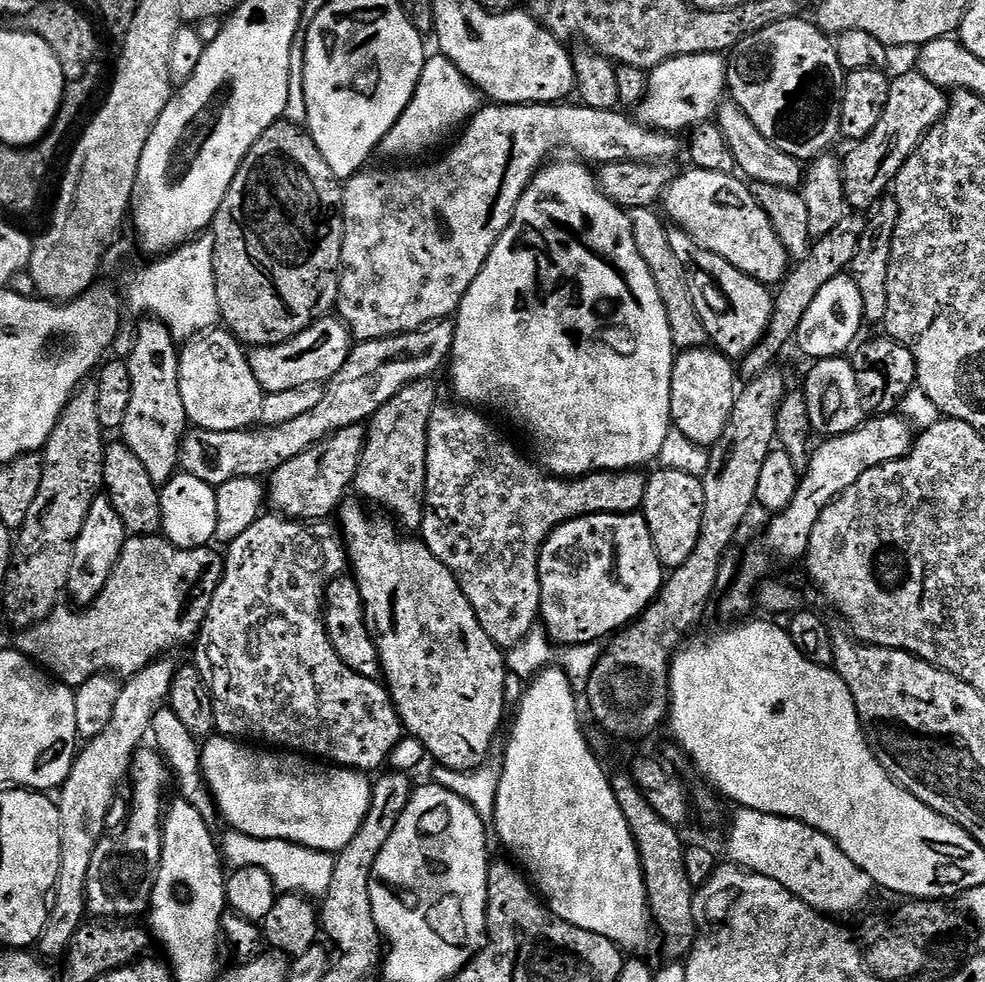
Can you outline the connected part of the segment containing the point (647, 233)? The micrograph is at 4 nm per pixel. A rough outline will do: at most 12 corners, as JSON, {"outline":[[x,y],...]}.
{"outline":[[633,208],[638,250],[666,306],[673,349],[705,347],[688,272],[661,213]]}

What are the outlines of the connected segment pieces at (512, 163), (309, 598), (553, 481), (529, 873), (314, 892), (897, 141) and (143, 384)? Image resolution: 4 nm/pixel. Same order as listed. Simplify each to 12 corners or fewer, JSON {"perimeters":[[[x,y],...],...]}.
{"perimeters":[[[576,102],[484,106],[437,164],[344,189],[357,341],[455,317],[536,173],[672,162]],[[328,520],[227,545],[195,641],[216,732],[372,774],[405,735],[334,650]],[[437,402],[424,545],[517,648],[559,524],[644,507],[645,473],[565,478]],[[555,666],[504,748],[496,836],[552,913],[640,954],[644,871]],[[222,836],[229,869],[258,866],[277,893],[323,897],[334,856],[289,840]],[[918,70],[890,83],[878,126],[843,157],[844,197],[871,209],[948,113]],[[155,318],[135,329],[122,443],[163,486],[189,431],[181,349]]]}

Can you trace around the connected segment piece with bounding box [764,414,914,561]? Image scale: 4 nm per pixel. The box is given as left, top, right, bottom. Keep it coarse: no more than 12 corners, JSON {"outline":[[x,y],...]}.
{"outline":[[880,414],[815,445],[764,544],[808,555],[814,522],[866,470],[912,450],[914,428]]}

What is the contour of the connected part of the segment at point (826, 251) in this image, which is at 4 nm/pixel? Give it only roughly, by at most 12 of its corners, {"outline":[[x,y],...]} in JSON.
{"outline":[[845,213],[819,237],[773,299],[767,333],[738,364],[768,372],[810,303],[853,262],[867,219]]}

